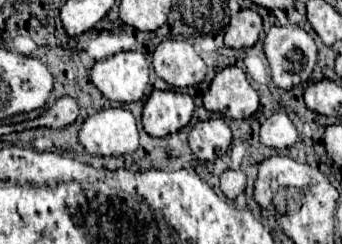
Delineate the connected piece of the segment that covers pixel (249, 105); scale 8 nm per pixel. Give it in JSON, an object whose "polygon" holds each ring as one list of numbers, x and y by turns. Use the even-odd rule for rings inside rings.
{"polygon":[[229,66,215,74,203,96,203,106,229,118,251,118,259,110,259,94,241,68]]}

